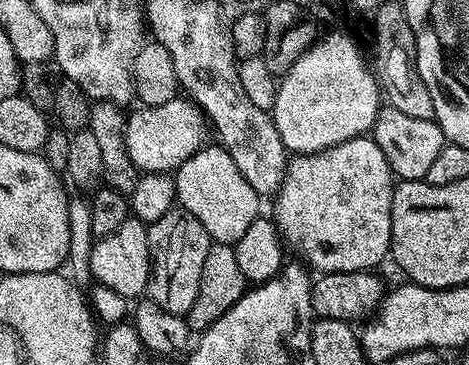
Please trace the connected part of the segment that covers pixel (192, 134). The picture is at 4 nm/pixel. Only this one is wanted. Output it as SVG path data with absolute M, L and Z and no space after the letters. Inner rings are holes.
M184 97L166 101L166 105L141 106L140 111L127 116L124 141L130 161L141 173L145 171L175 172L195 151L205 146L210 127L206 116L195 103Z

